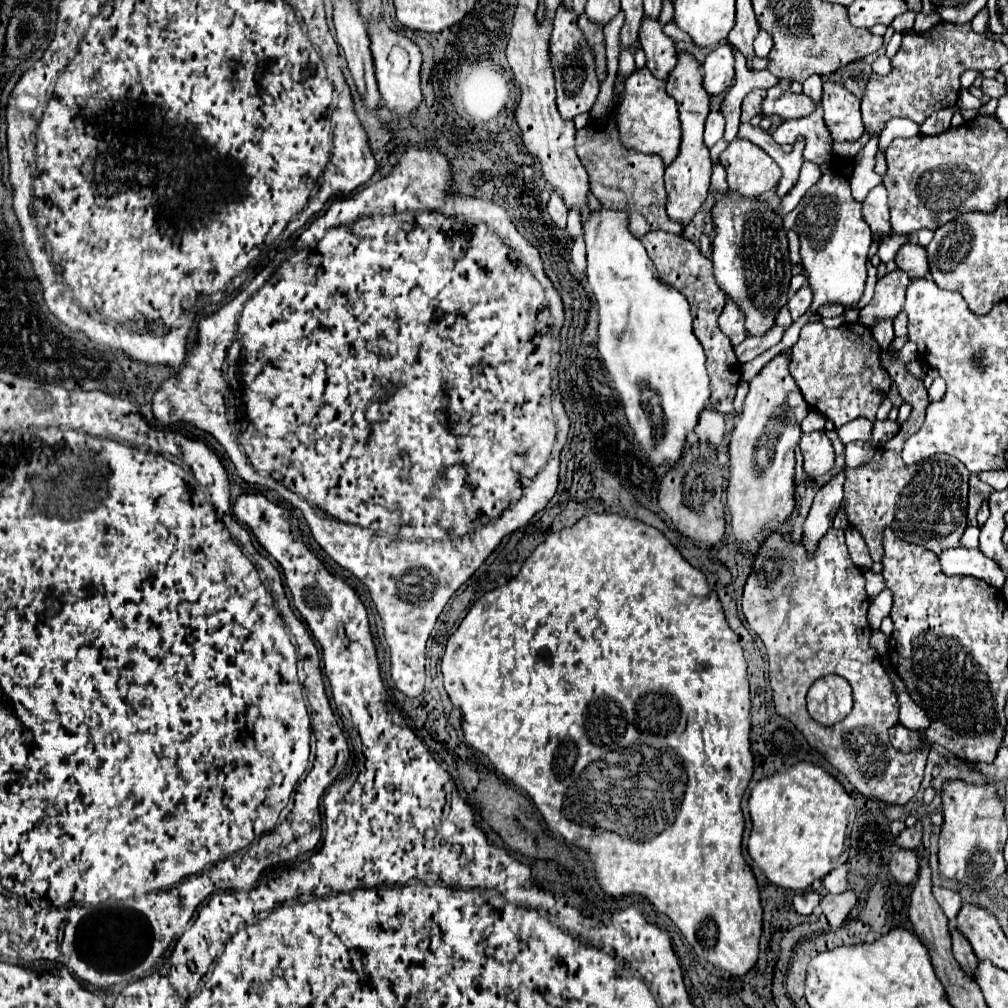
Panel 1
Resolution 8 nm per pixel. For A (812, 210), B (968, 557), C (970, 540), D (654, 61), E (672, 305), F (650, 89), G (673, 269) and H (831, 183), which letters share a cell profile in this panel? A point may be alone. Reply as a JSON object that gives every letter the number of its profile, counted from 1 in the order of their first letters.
{"A":1,"B":2,"C":3,"D":4,"E":5,"F":6,"G":7,"H":1}

